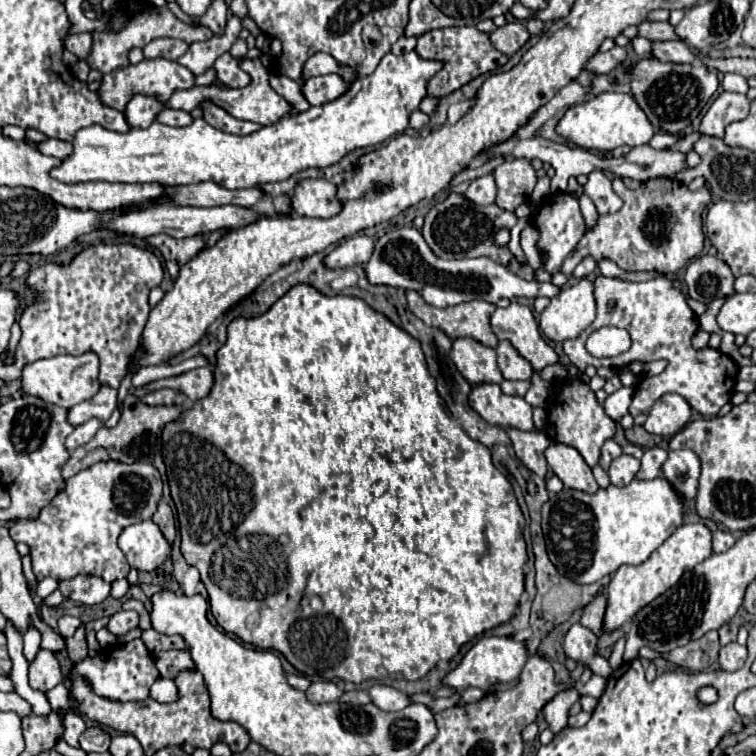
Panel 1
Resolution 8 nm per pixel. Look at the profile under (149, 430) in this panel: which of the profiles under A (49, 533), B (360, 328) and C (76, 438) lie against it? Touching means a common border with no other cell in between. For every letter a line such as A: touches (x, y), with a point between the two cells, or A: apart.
A: touches (107, 460)
B: touches (164, 427)
C: touches (88, 441)

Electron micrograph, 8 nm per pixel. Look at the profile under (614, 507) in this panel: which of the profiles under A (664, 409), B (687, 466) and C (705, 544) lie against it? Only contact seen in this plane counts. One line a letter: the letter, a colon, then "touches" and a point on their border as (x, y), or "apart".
A: apart
B: touches (675, 489)
C: touches (649, 556)

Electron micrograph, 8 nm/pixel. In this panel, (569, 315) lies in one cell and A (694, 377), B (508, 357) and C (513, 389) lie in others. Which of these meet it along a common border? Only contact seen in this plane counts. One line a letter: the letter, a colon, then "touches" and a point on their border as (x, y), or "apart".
A: touches (591, 322)
B: apart
C: apart

